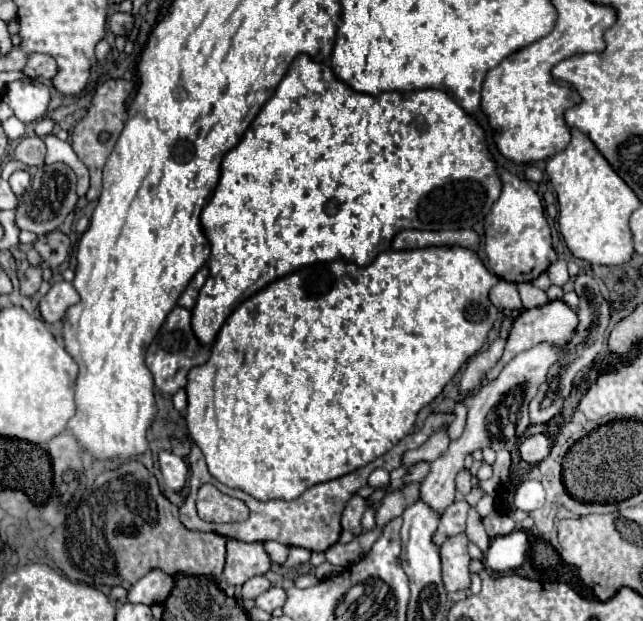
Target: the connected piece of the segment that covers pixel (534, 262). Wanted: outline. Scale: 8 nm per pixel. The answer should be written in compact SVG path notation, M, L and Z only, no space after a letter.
M498 168L502 176L502 194L494 202L492 210L484 220L484 236L486 236L486 254L492 272L508 282L532 282L542 272L548 270L550 264L556 262L556 250L552 246L552 232L548 226L548 218L538 194L528 186L526 180L510 174L504 168Z

